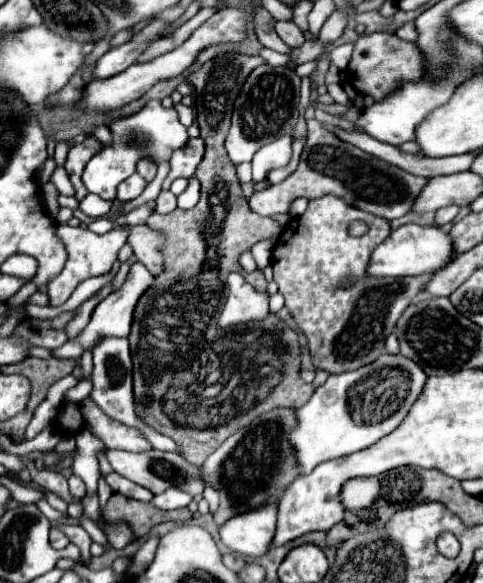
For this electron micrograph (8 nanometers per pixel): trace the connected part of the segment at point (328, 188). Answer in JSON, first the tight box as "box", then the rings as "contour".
{"box":[249,119,429,221],"contour":[[[315,119],[307,121],[307,129],[309,129],[309,135],[307,135],[297,171],[279,185],[271,185],[263,191],[255,191],[253,197],[249,199],[249,205],[255,213],[259,215],[289,213],[289,205],[297,197],[319,199],[323,195],[335,195],[345,199],[345,203],[351,207],[357,207],[361,211],[367,211],[391,221],[407,215],[413,209],[421,189],[429,183],[427,177],[415,177],[407,171],[401,171],[399,167],[385,165],[373,155],[359,151],[355,145],[335,139],[335,135],[331,135],[329,131],[323,131]]]}

